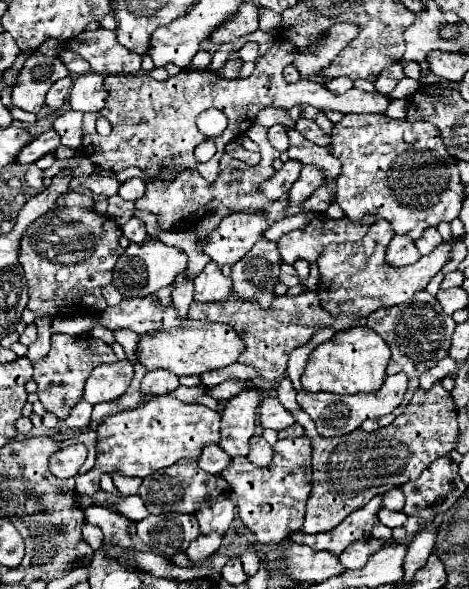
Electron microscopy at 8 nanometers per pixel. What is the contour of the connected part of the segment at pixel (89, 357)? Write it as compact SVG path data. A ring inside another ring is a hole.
M53 335L51 337L51 351L43 357L35 367L33 381L37 383L39 401L45 405L47 411L55 413L59 419L67 419L71 409L83 399L83 387L93 371L93 367L103 363L115 363L117 355L113 353L111 345L103 343L95 337L71 337L71 335Z

